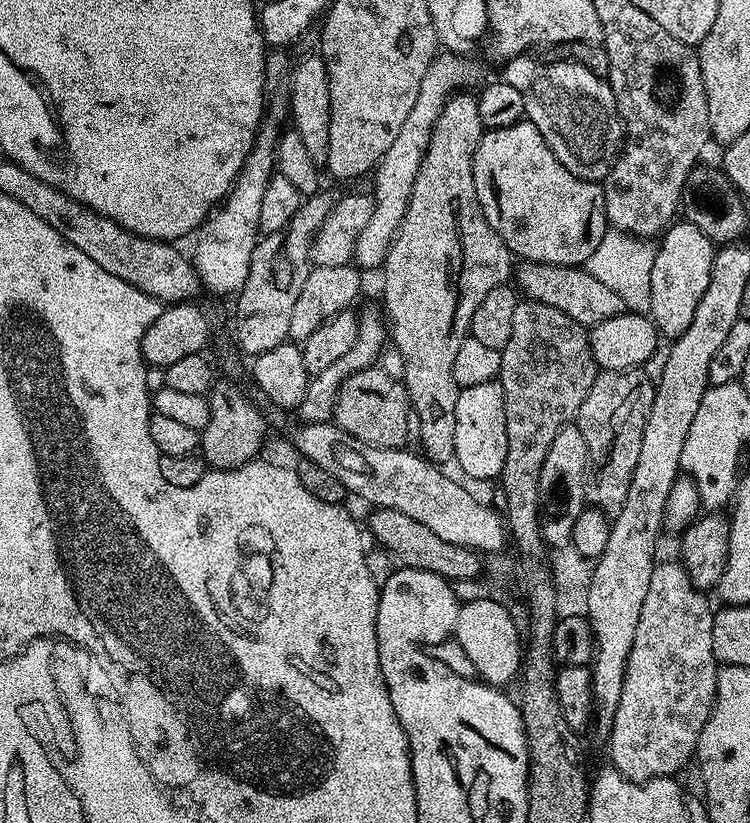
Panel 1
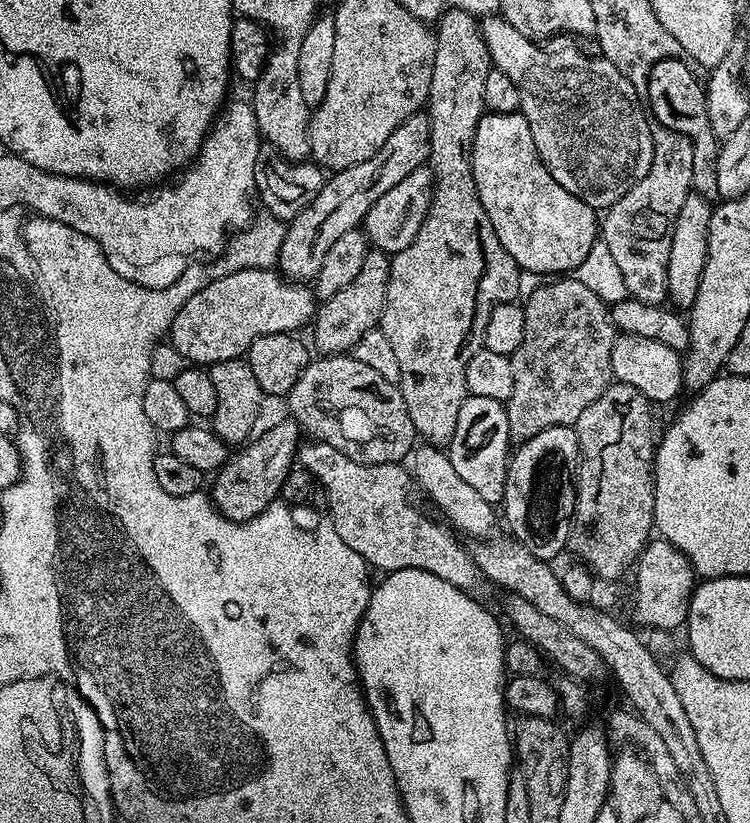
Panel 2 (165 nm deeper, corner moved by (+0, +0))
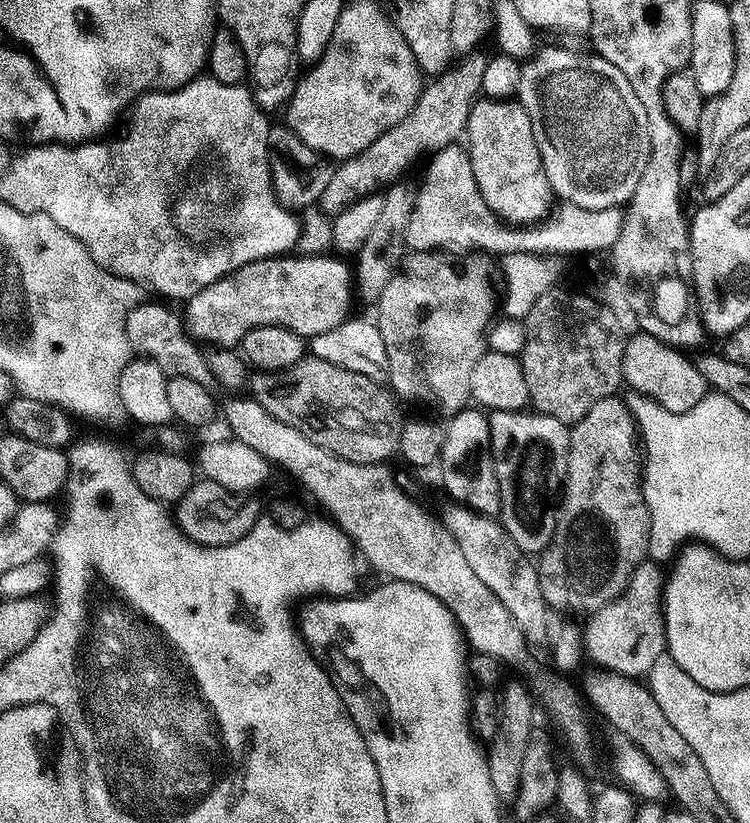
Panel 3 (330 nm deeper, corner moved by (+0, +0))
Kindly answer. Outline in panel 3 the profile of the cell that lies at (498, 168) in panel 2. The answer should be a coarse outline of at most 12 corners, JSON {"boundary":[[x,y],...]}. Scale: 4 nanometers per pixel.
{"boundary":[[512,98],[477,99],[466,147],[479,190],[518,226],[554,193],[532,119]]}

